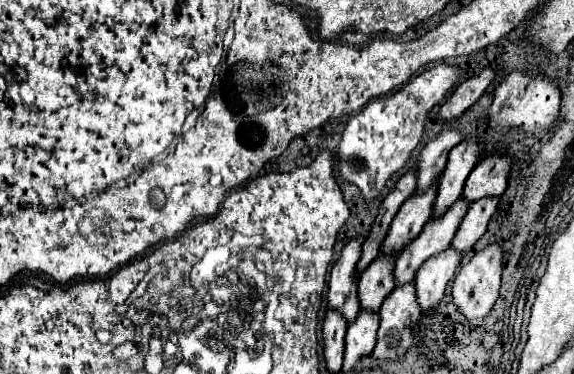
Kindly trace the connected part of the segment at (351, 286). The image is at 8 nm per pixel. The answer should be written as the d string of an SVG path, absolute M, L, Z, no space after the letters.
M364 237L354 239L344 247L340 259L332 267L328 293L326 293L328 309L336 309L338 313L342 313L342 317L348 323L352 323L360 313L360 305L356 301L354 269L356 269L356 263L360 259L360 253L362 253L362 241L364 241Z

